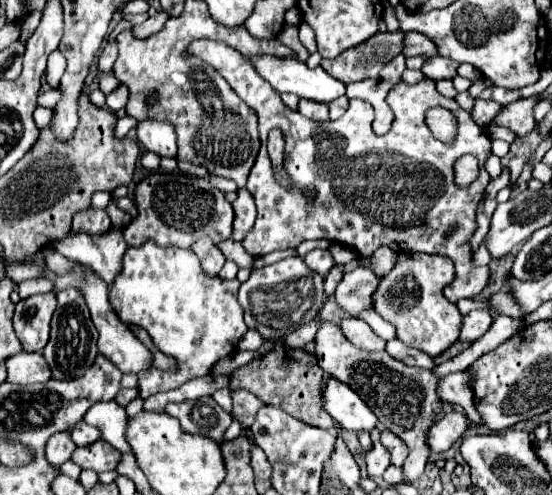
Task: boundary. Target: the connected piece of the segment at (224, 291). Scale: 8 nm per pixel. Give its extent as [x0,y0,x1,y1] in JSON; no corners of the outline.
[110,241,248,399]

